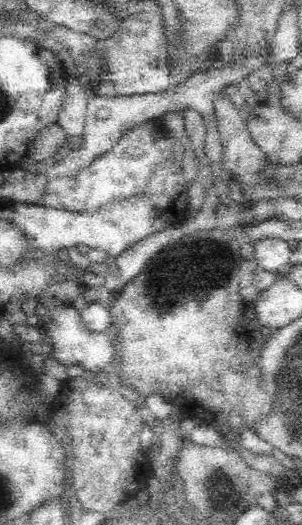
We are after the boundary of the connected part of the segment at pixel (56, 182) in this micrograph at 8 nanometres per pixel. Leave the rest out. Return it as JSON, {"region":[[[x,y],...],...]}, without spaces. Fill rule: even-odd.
{"region":[[[148,120],[128,131],[115,148],[98,156],[92,164],[82,167],[78,174],[48,177],[45,193],[37,204],[74,212],[93,211],[102,203],[111,203],[141,191],[154,169],[171,159],[178,149],[169,140],[172,135],[164,122]]]}

